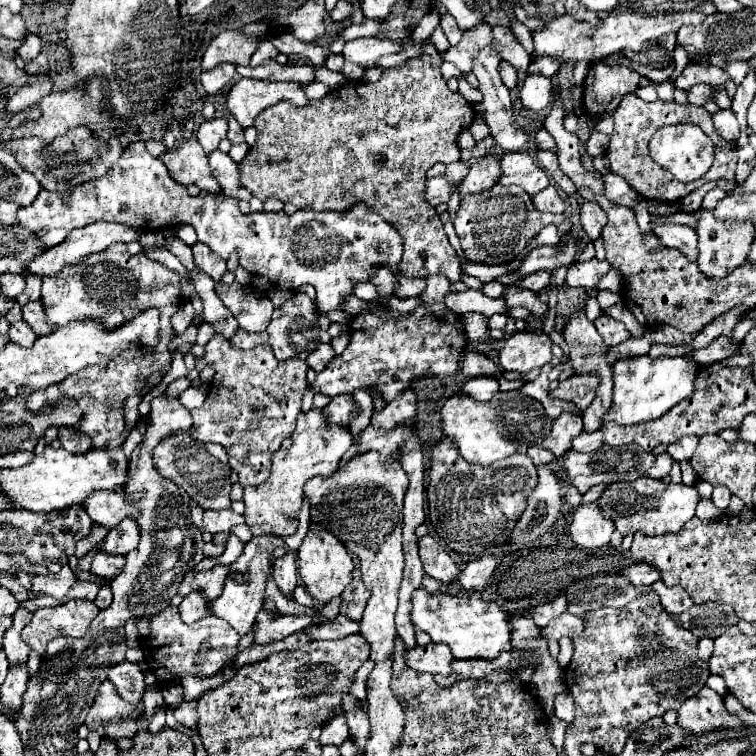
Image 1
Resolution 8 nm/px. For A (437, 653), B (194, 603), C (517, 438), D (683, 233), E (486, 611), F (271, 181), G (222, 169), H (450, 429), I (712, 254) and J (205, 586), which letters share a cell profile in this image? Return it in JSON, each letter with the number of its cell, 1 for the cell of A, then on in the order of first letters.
{"A":1,"B":2,"C":3,"D":4,"E":5,"F":6,"G":7,"H":3,"I":8,"J":9}

